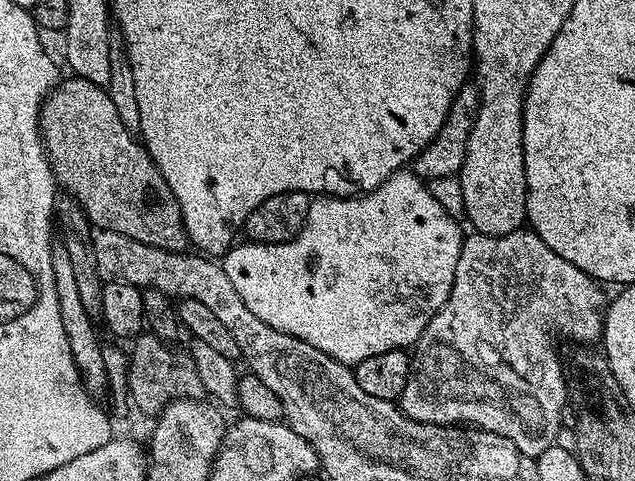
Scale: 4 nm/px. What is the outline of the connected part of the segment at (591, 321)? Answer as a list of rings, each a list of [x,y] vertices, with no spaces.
[[[519,230],[512,234],[503,236],[480,236],[470,234],[462,241],[460,250],[460,262],[456,262],[456,278],[452,282],[452,290],[444,302],[444,306],[428,322],[428,326],[422,332],[422,337],[412,348],[412,359],[410,362],[410,377],[404,386],[400,397],[402,413],[421,424],[448,424],[458,426],[465,422],[467,425],[483,428],[485,432],[495,432],[504,438],[511,440],[526,456],[537,457],[548,450],[548,446],[556,443],[559,432],[563,431],[562,407],[568,404],[566,394],[566,377],[564,375],[564,364],[558,360],[558,352],[554,349],[554,339],[563,336],[566,340],[578,340],[579,345],[590,346],[601,341],[602,324],[606,321],[606,305],[608,296],[605,296],[603,285],[594,280],[584,270],[572,266],[572,262],[564,262],[560,254],[548,250],[544,242],[533,230]]]

